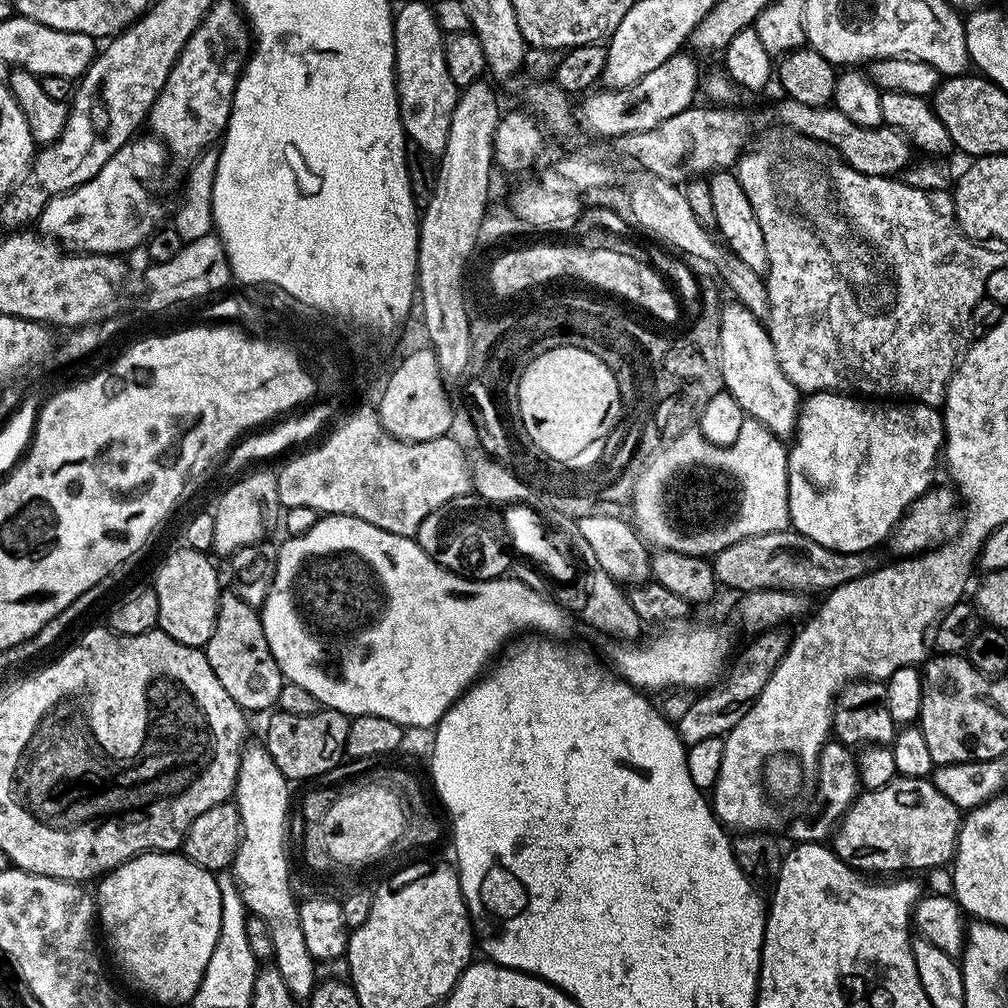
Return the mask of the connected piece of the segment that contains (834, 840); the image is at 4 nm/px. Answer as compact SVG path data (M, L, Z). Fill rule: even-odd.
M897 775L892 779L888 785L882 786L881 789L874 789L872 791L861 791L857 796L856 801L849 806L846 814L841 818L840 823L837 824L834 835L830 840L830 847L835 852L838 858L842 858L842 862L846 862L852 868L859 870L864 874L872 874L868 872L892 872L888 874L900 874L903 868L909 868L910 871L916 872L919 868L923 870L931 870L933 868L945 867L955 857L956 854L956 839L960 833L960 822L962 819L961 809L954 806L954 802L950 802L950 798L946 798L946 794L941 794L935 786L933 786L931 779L925 778L919 780L918 778L910 778L909 776Z

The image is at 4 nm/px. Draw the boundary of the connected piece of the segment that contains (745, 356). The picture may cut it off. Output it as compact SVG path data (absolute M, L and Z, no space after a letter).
M739 302L725 303L720 309L720 369L724 388L738 402L745 417L762 422L776 436L788 438L796 431L796 416L800 413L802 394L782 374L774 342L762 323Z

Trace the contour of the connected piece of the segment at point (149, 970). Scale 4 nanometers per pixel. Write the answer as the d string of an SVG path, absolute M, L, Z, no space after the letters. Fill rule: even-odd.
M141 852L107 873L99 884L100 893L97 891L94 896L98 924L108 935L108 944L112 947L117 966L158 1003L187 1005L206 974L210 954L214 954L214 946L218 942L222 902L216 876L202 870L182 854Z

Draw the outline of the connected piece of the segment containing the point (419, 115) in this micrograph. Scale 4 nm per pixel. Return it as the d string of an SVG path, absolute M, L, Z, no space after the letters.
M408 4L397 11L394 16L394 50L396 51L396 94L400 98L400 121L409 141L417 144L424 154L439 154L444 151L446 138L450 134L450 118L454 114L458 89L454 86L454 78L450 78L450 70L446 70L446 54L444 53L445 33L436 24L435 15L428 14L420 20L424 8L420 4Z

